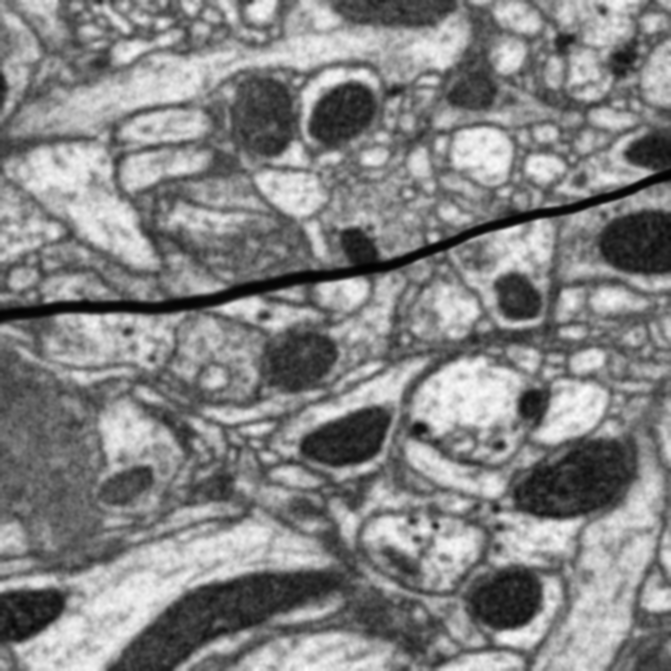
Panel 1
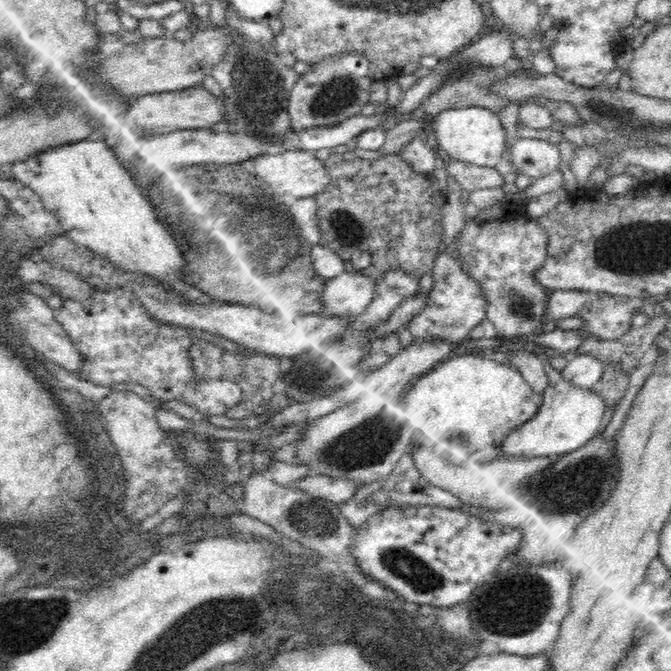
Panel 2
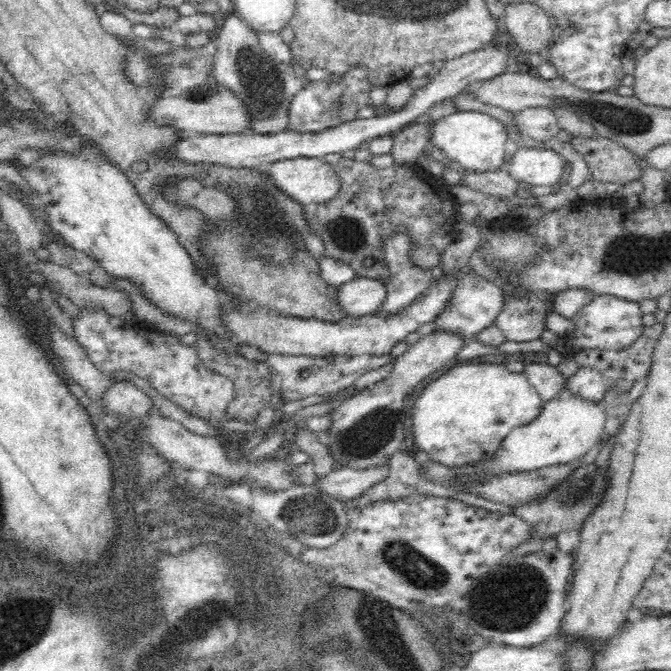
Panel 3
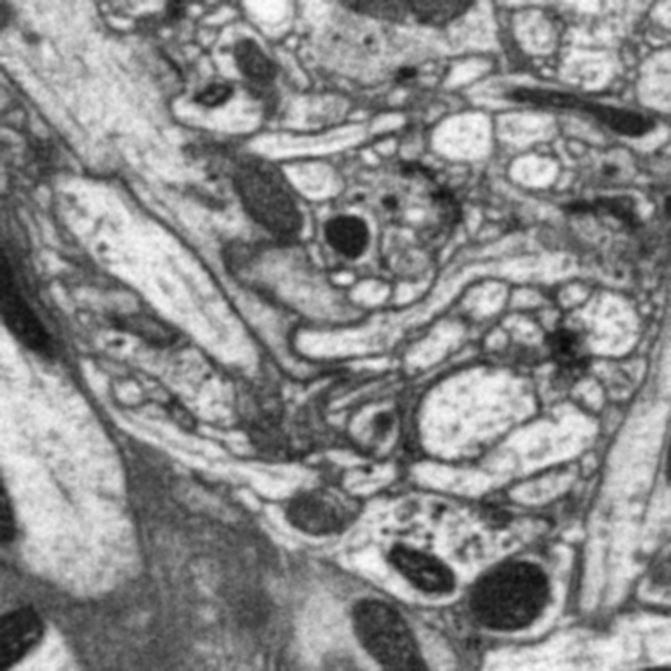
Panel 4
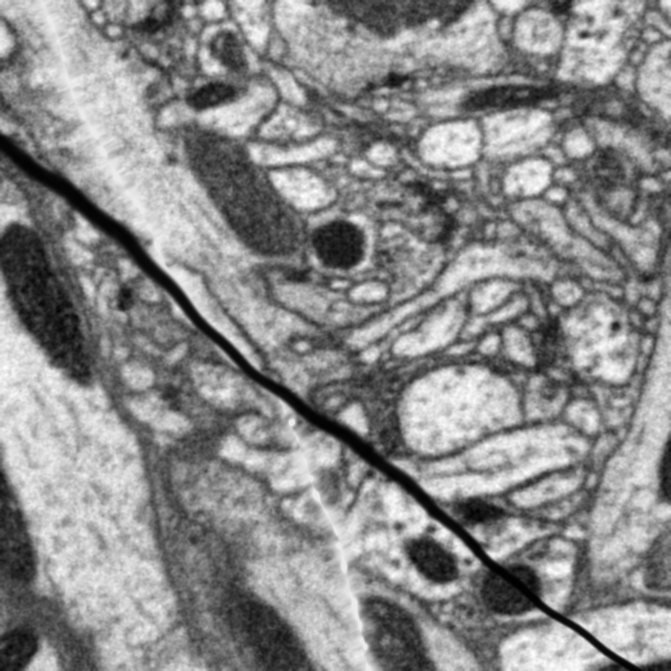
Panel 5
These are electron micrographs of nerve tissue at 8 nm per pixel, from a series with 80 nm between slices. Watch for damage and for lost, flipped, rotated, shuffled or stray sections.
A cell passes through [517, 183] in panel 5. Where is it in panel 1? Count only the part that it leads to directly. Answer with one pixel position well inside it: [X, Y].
[543, 168]

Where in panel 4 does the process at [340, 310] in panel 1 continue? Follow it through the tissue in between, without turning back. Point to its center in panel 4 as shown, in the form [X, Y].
[369, 294]

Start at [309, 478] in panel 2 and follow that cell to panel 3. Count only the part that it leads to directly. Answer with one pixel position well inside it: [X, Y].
[343, 484]

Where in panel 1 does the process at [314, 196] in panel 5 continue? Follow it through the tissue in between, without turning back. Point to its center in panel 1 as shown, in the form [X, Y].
[298, 194]

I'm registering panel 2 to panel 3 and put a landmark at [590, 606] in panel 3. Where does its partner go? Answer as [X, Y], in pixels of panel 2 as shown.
[595, 610]

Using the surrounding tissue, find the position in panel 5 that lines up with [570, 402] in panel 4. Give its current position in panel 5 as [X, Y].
[563, 413]

